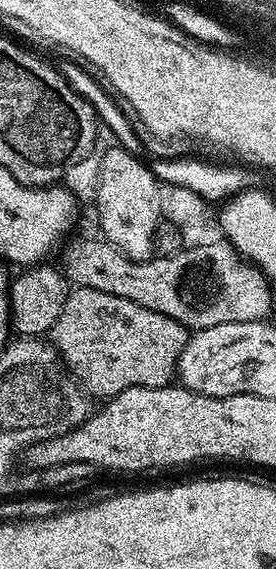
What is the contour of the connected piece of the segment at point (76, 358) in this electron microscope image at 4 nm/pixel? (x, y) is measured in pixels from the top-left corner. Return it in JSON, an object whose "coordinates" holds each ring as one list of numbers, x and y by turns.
{"coordinates":[[76,287,69,292,66,303,62,303,62,315,58,315,50,330,50,344,60,354,68,372,93,398,107,399,130,387,173,384,176,364,189,336,182,323,158,315,150,307,130,303,122,295]]}

